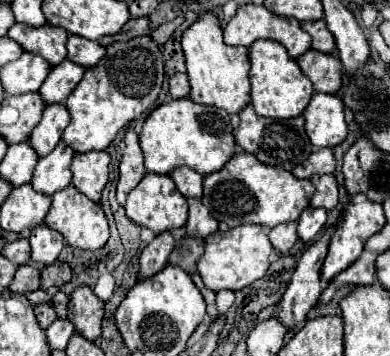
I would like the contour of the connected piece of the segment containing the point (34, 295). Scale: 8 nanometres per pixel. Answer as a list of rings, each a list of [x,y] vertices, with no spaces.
[[[59,288],[33,290],[33,292],[29,292],[29,294],[27,294],[27,298],[31,300],[31,304],[33,304],[33,306],[37,306],[37,304],[41,304],[41,302],[51,302],[51,298],[53,298],[53,294],[55,294],[57,290],[59,290]]]

